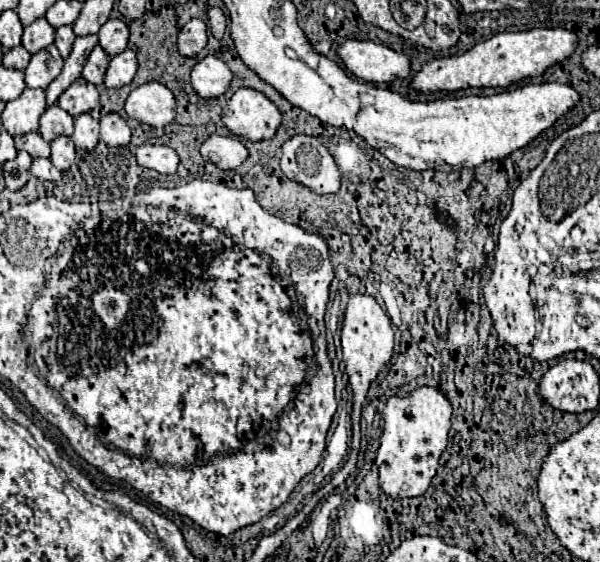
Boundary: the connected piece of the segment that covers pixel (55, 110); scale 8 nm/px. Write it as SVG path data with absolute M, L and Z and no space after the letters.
M50 105L44 115L40 117L40 129L38 133L46 139L52 141L58 135L70 135L74 131L74 117L60 109L58 105Z

